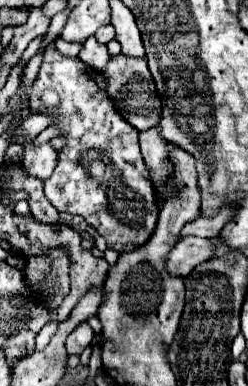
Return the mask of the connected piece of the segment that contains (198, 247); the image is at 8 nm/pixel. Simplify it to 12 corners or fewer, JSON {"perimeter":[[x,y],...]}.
{"perimeter":[[186,237],[166,257],[174,277],[208,261],[214,239]]}

